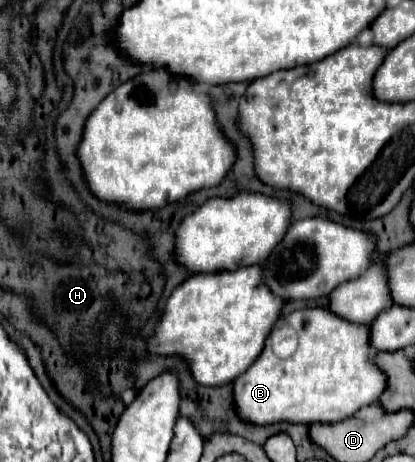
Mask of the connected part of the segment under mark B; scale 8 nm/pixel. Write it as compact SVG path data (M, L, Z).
M326 307L304 308L304 310L296 310L290 316L280 318L273 326L270 334L266 339L266 346L264 352L258 356L258 360L244 372L240 374L232 384L232 400L234 400L234 410L238 414L238 418L246 424L252 426L268 426L268 424L280 424L280 422L290 422L290 424L336 424L336 420L344 420L348 416L352 416L356 410L368 406L368 404L376 404L376 400L380 398L380 392L384 392L384 374L378 368L372 368L374 364L370 362L370 352L372 348L368 346L368 326L362 324L350 324L342 318L338 318L332 314Z

